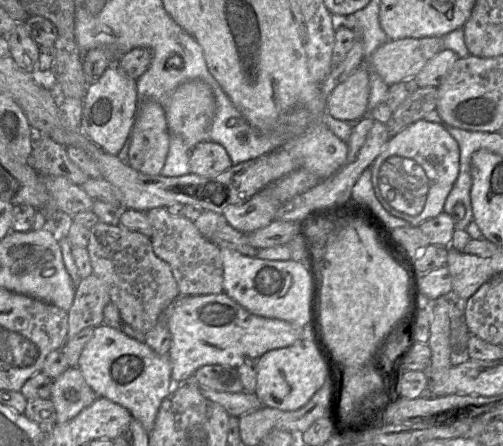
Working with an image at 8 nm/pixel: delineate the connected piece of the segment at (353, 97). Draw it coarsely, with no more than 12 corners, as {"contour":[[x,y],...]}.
{"contour":[[368,67],[327,97],[327,113],[347,123],[368,115]]}

